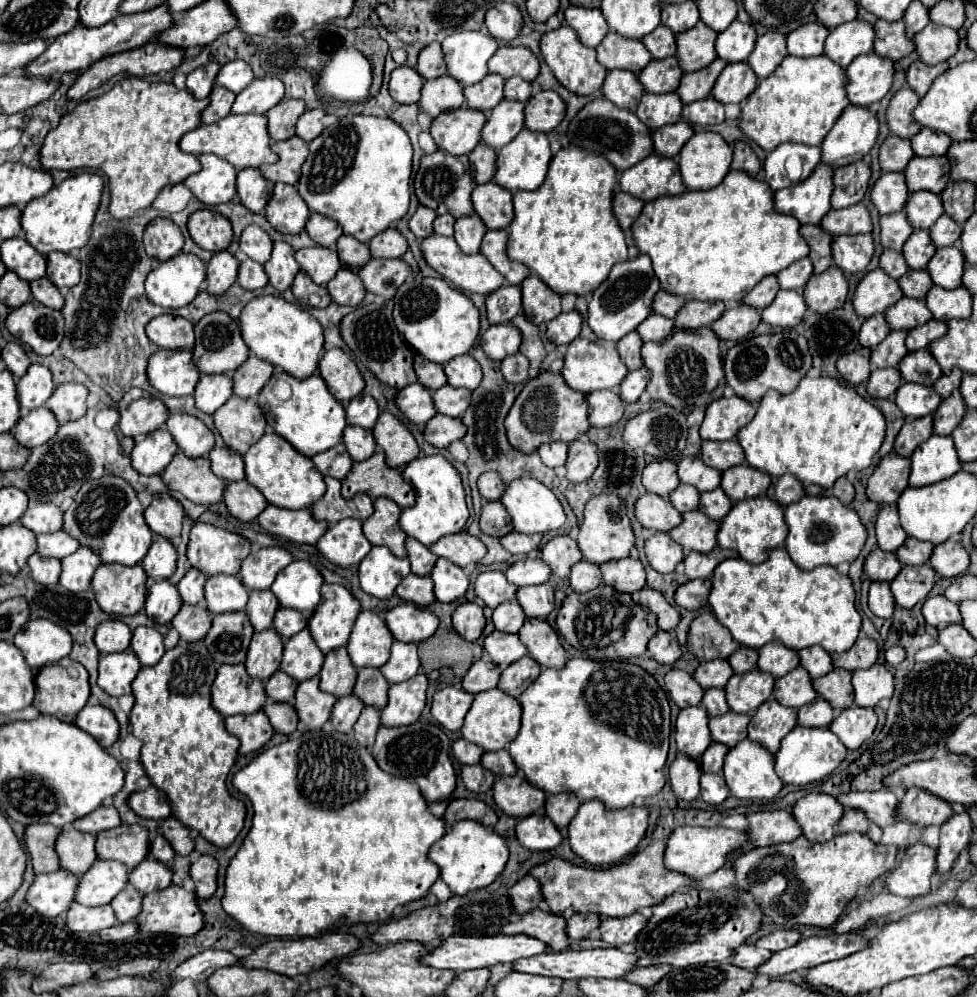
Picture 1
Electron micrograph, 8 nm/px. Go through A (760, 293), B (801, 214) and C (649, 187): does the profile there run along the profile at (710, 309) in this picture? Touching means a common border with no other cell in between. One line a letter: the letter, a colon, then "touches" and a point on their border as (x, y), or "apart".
A: apart
B: apart
C: apart

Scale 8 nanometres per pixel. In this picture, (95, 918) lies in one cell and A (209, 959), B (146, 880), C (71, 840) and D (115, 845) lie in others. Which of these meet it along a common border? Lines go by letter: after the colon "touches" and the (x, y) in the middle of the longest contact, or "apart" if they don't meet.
A: apart
B: apart
C: apart
D: apart

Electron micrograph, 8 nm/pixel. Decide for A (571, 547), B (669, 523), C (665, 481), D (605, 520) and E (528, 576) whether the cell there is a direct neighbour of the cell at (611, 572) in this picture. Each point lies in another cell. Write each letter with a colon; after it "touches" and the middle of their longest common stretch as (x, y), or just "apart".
A: apart
B: apart
C: apart
D: touches (616, 559)
E: apart

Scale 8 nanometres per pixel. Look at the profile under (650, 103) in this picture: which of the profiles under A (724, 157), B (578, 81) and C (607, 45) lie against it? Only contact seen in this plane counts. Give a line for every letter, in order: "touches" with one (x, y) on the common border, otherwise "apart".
A: apart
B: apart
C: apart

